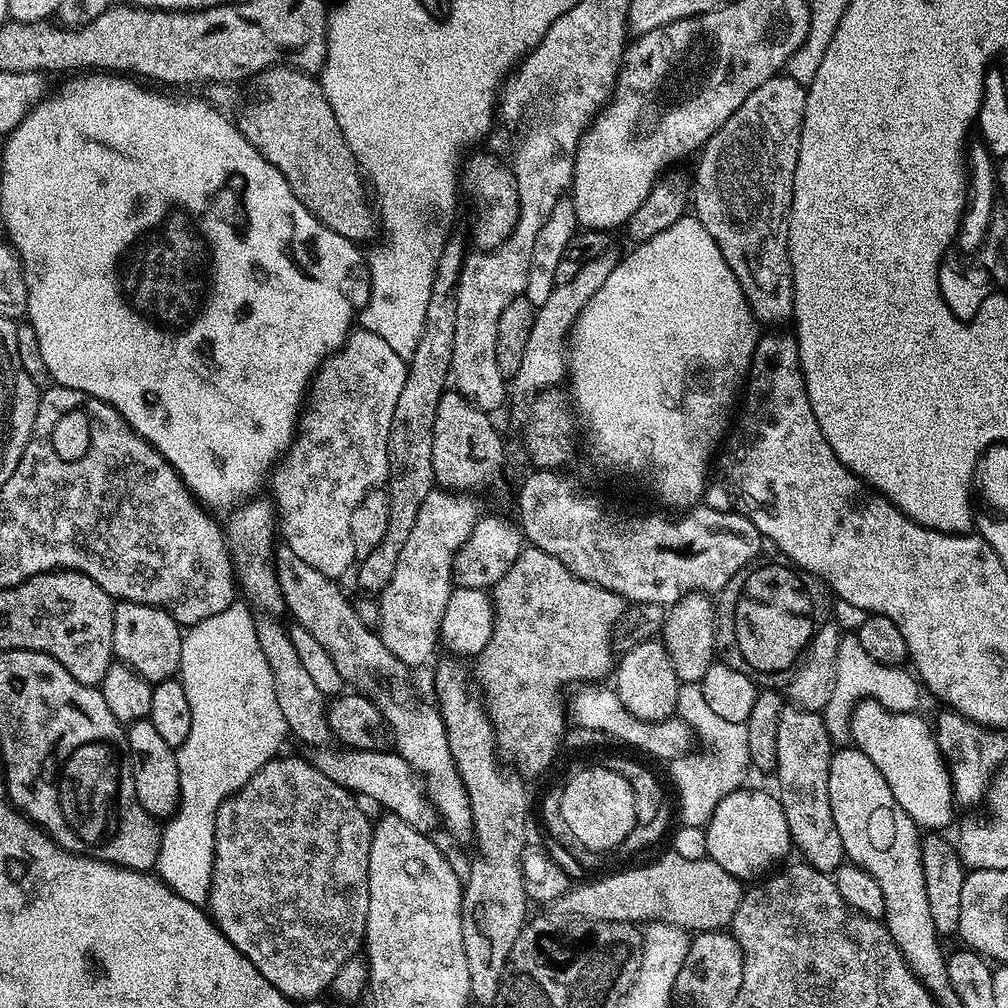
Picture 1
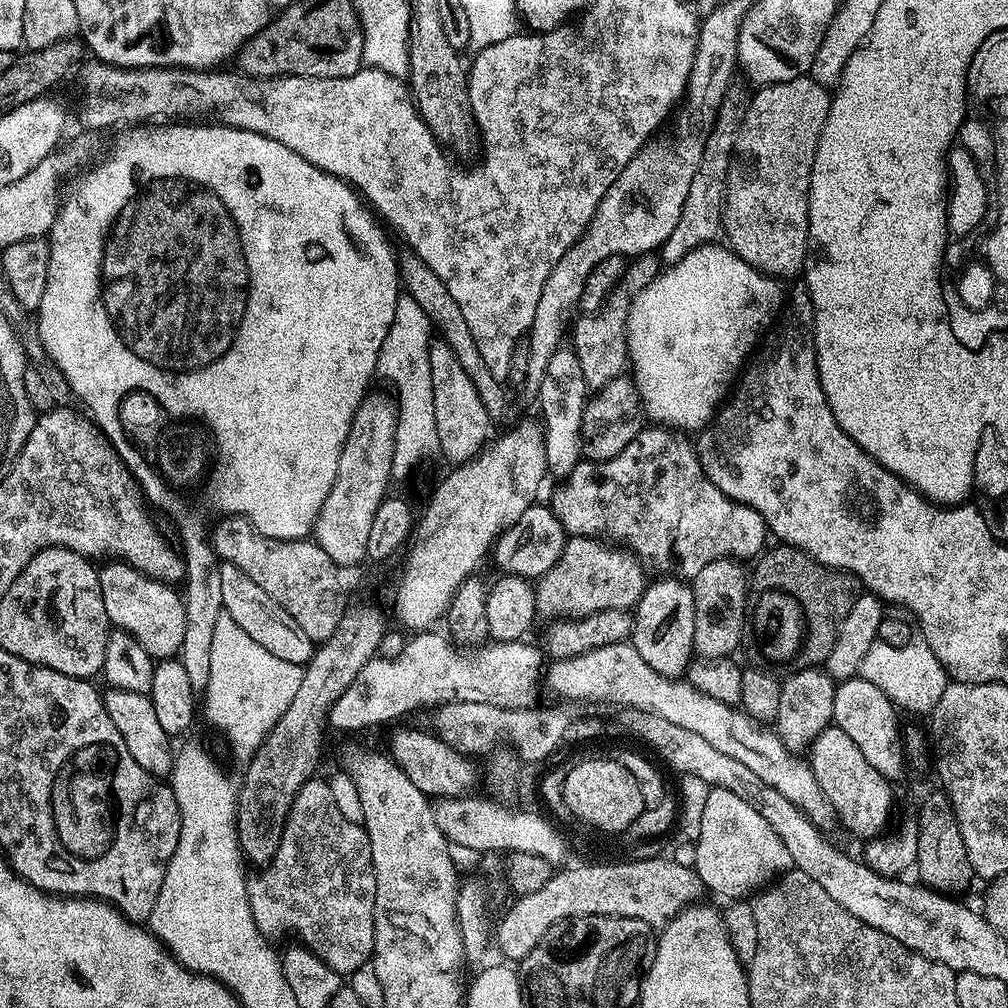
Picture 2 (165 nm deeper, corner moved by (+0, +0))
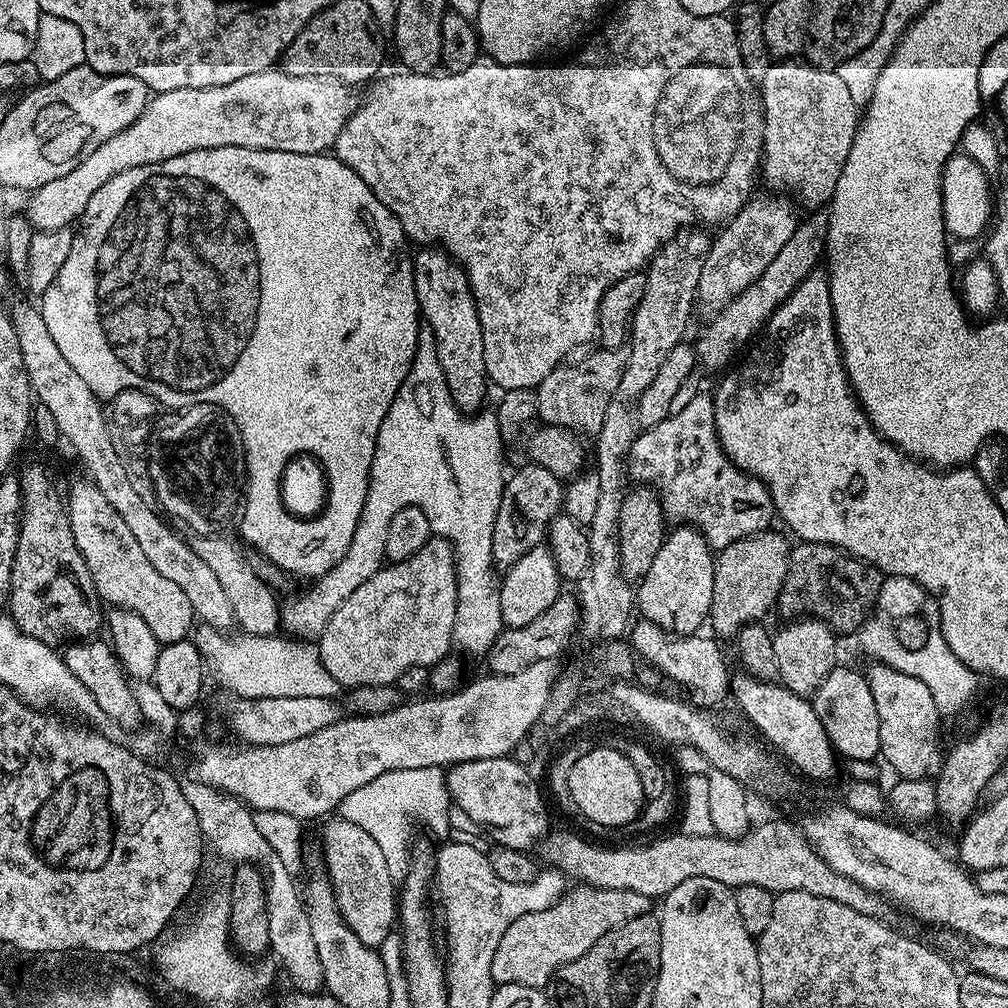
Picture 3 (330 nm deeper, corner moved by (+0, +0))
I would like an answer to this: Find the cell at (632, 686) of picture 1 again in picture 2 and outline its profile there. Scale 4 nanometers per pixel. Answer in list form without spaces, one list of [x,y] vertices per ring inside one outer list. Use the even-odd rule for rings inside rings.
[[[656,578],[647,585],[642,598],[636,603],[632,621],[631,644],[642,654],[646,666],[669,678],[680,678],[689,671],[694,659],[694,594],[691,587],[680,578]]]

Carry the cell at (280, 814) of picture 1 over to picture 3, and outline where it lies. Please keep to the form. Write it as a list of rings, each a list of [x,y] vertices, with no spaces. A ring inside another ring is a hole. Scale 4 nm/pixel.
[[[328,818],[323,821],[320,844],[324,847],[324,860],[328,863],[327,883],[332,885],[340,917],[350,926],[366,946],[379,949],[380,943],[393,935],[398,920],[398,888],[386,866],[386,858],[378,842],[366,834],[360,826],[343,818]]]

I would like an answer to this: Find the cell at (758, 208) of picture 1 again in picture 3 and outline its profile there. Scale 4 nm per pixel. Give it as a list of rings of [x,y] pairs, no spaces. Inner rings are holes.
[[[807,62],[769,63],[766,74],[758,81],[758,88],[759,107],[764,113],[764,151],[760,157],[759,175],[770,187],[782,192],[780,194],[797,196],[807,210],[823,209],[832,199],[850,154],[858,123],[857,100],[851,96],[846,82],[842,82],[839,71]]]

